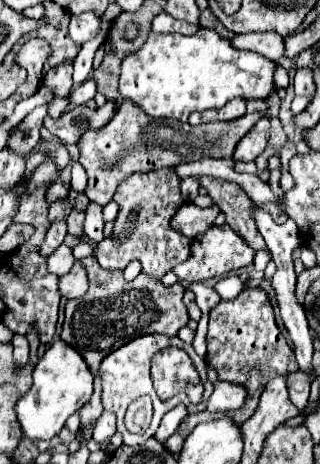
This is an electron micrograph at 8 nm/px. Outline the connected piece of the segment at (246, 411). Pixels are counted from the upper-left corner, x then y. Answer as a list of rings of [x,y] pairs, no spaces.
[[[246,288],[236,300],[220,300],[220,304],[210,310],[206,340],[208,340],[206,362],[216,368],[218,378],[244,384],[250,394],[250,400],[244,408],[224,414],[210,414],[212,418],[230,416],[242,424],[254,414],[260,390],[266,386],[270,378],[298,370],[292,348],[286,344],[286,338],[282,336],[276,324],[270,298],[262,288]]]

